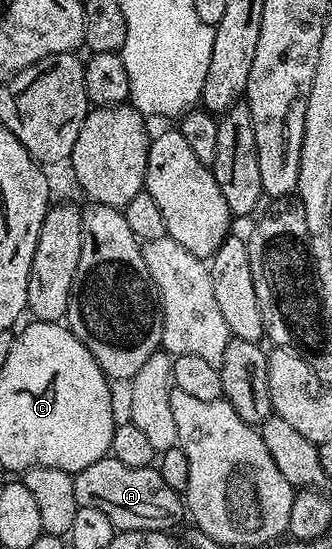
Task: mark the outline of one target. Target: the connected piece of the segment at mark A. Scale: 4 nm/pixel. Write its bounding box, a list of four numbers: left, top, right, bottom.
[74,455,184,531]

